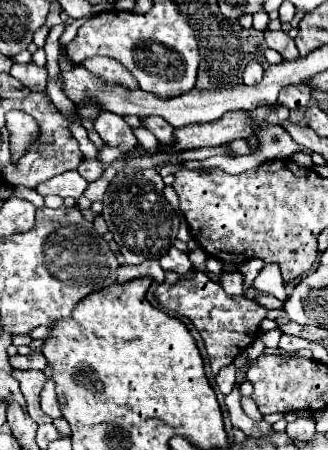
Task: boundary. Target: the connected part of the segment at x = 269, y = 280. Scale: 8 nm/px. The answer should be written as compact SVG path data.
M276 263L266 264L252 283L255 288L272 293L280 301L287 298L279 266Z

